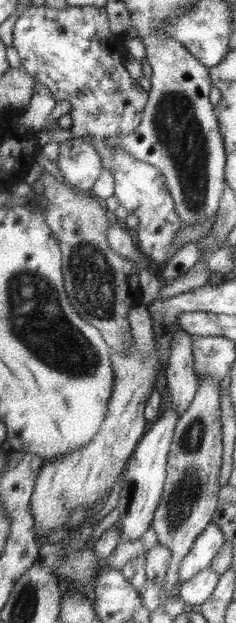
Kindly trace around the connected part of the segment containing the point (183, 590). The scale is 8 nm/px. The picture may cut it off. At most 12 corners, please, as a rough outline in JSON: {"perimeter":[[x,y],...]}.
{"perimeter":[[211,567],[179,584],[186,605],[204,604],[220,575]]}

